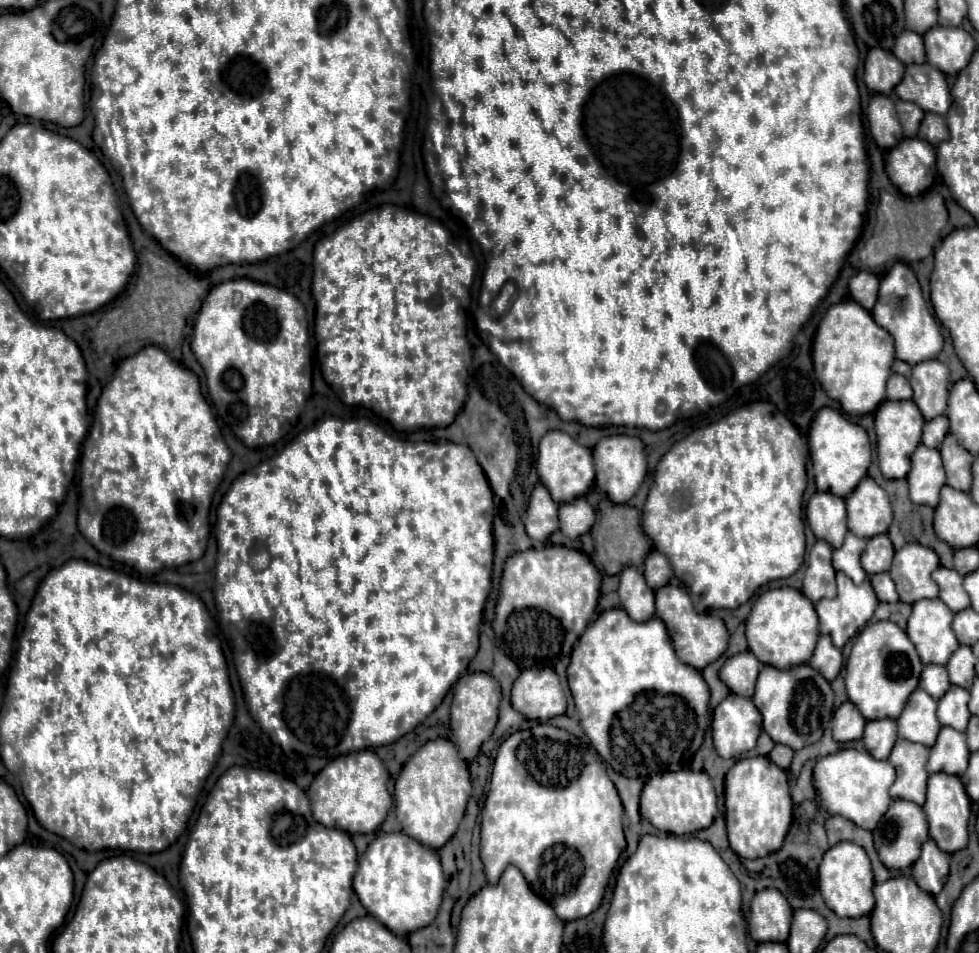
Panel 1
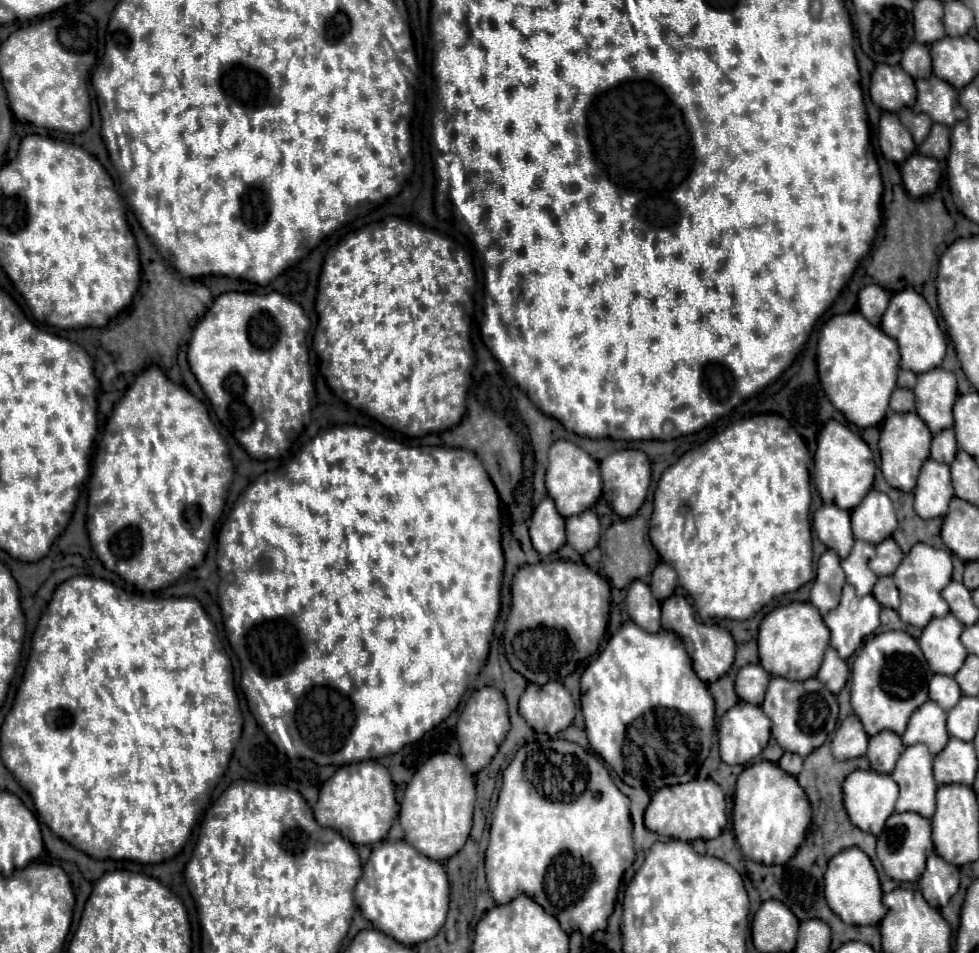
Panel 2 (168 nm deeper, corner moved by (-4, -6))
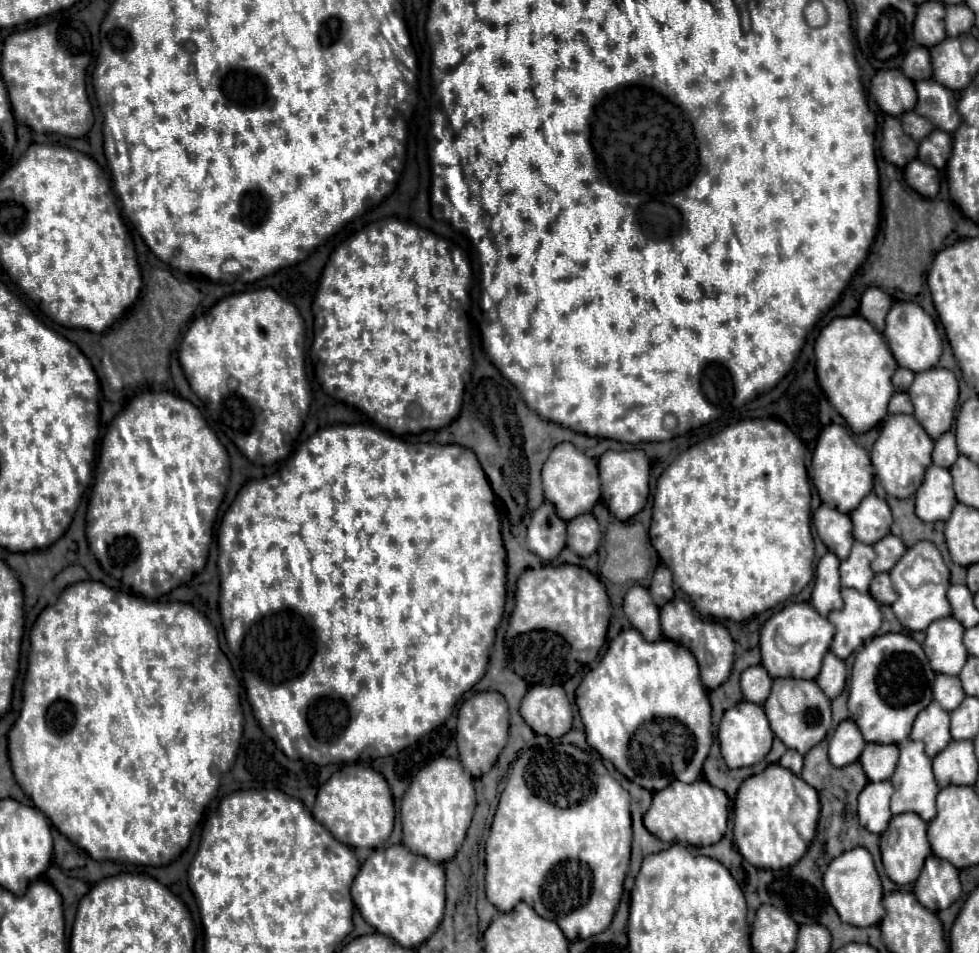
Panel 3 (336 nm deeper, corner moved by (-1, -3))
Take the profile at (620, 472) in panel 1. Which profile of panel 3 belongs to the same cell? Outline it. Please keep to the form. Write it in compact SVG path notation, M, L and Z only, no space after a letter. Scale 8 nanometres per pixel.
M641 449L605 451L599 457L599 477L601 477L601 497L617 519L625 521L643 509L649 495L649 459Z

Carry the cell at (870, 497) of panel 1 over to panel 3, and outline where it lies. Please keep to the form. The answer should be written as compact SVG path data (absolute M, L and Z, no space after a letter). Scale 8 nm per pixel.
M869 493L869 497L865 497L865 501L861 501L861 505L851 513L851 521L853 537L861 543L873 545L889 533L893 515L885 499Z

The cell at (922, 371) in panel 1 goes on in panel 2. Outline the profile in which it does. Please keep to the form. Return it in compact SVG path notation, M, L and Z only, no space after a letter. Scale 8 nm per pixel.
M934 368L918 376L914 388L916 412L928 424L932 434L942 432L954 424L952 406L958 398L956 376L944 368Z

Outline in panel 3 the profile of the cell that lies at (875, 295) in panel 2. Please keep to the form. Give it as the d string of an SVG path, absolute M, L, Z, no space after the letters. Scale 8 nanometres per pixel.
M869 287L861 297L859 311L877 331L883 331L885 317L889 313L891 303L893 303L893 299L885 291L881 291L879 287Z

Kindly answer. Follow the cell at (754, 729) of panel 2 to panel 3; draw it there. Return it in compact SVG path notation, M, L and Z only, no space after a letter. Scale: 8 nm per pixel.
M739 701L735 707L727 709L721 723L719 723L719 745L721 755L729 769L737 767L749 767L759 763L771 749L773 743L773 731L769 727L769 721L765 717L765 711L761 705L753 705L749 701Z

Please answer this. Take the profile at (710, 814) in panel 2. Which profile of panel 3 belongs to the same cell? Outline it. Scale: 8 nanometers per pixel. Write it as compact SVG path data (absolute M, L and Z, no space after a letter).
M705 779L693 783L673 781L673 785L653 793L653 803L643 817L643 823L661 841L679 841L697 847L713 845L727 829L727 795Z

